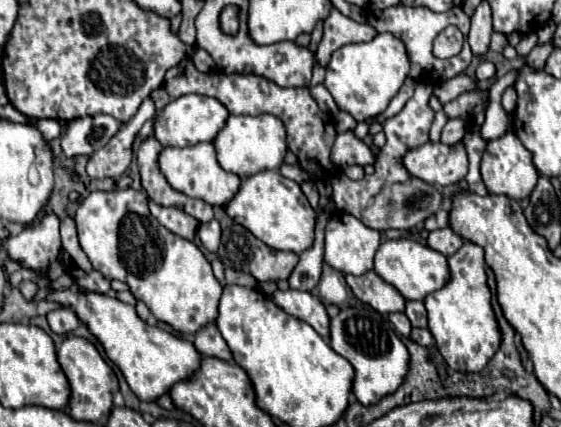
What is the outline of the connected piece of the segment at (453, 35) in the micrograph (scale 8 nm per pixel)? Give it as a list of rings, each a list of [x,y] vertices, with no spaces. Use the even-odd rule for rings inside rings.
[[[449,25],[447,29],[443,29],[435,41],[433,41],[433,55],[439,59],[447,59],[459,53],[459,49],[463,47],[463,35],[459,29],[455,29],[455,25]]]

